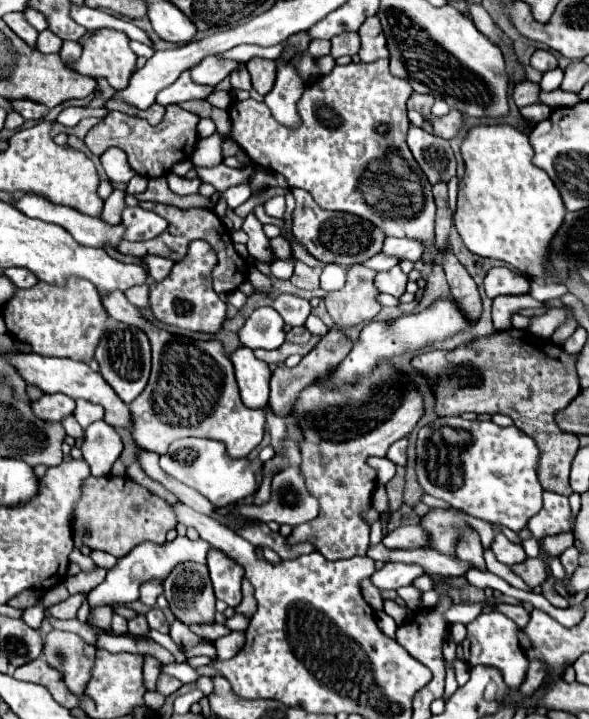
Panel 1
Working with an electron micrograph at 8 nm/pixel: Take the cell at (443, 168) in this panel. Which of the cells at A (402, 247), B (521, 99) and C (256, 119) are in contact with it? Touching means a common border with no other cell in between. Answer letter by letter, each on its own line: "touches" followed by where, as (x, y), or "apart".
A: apart
B: apart
C: touches (414, 157)

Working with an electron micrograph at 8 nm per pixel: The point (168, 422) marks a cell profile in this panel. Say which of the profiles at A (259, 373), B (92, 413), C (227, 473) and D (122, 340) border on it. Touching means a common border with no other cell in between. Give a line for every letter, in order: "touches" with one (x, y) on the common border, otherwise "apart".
A: touches (239, 388)
B: apart
C: touches (205, 438)
D: touches (150, 349)

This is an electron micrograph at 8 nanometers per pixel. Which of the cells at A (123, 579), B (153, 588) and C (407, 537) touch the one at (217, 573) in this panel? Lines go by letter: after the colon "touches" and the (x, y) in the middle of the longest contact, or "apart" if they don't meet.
A: touches (206, 554)
B: apart
C: apart

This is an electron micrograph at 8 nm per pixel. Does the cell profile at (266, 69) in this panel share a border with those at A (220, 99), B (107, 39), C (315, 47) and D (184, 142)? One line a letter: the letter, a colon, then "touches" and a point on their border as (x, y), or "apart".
A: apart
B: apart
C: apart
D: apart

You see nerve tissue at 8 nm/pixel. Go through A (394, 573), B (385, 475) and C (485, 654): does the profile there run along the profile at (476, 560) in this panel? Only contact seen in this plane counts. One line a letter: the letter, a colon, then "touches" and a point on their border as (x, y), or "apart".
A: apart
B: apart
C: apart

